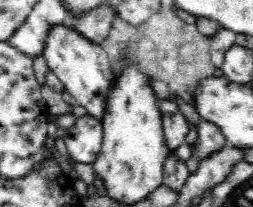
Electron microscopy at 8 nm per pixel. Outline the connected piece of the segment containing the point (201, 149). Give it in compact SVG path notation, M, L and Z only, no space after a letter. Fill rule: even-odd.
M201 120L197 132L198 142L191 145L193 152L188 160L192 169L199 166L201 160L204 160L207 156L213 155L229 145L220 128L212 124L212 122Z

